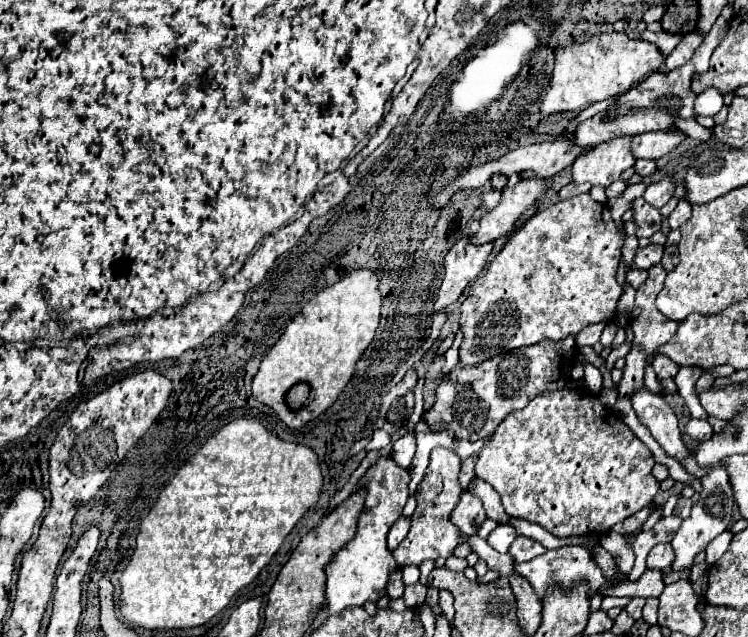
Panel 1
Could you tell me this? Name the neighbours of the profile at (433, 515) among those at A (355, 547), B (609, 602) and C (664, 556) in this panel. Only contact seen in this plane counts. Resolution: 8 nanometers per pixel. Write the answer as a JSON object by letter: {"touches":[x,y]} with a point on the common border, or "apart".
{"A":{"touches":[394,559]},"B":"apart","C":"apart"}

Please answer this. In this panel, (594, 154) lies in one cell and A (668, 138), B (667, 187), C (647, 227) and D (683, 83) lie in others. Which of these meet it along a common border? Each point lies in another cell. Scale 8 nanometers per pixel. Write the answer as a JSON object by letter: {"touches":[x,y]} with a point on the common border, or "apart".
{"A":{"touches":[631,148]},"B":"apart","C":"apart","D":{"touches":[610,139]}}

